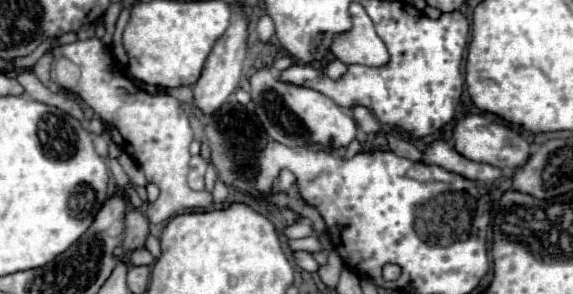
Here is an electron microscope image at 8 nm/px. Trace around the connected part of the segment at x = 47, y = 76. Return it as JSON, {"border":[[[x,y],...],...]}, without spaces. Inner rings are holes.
{"border":[[[45,53],[35,65],[33,65],[33,73],[37,75],[37,79],[47,85],[51,81],[51,63],[53,63],[53,55]]]}

